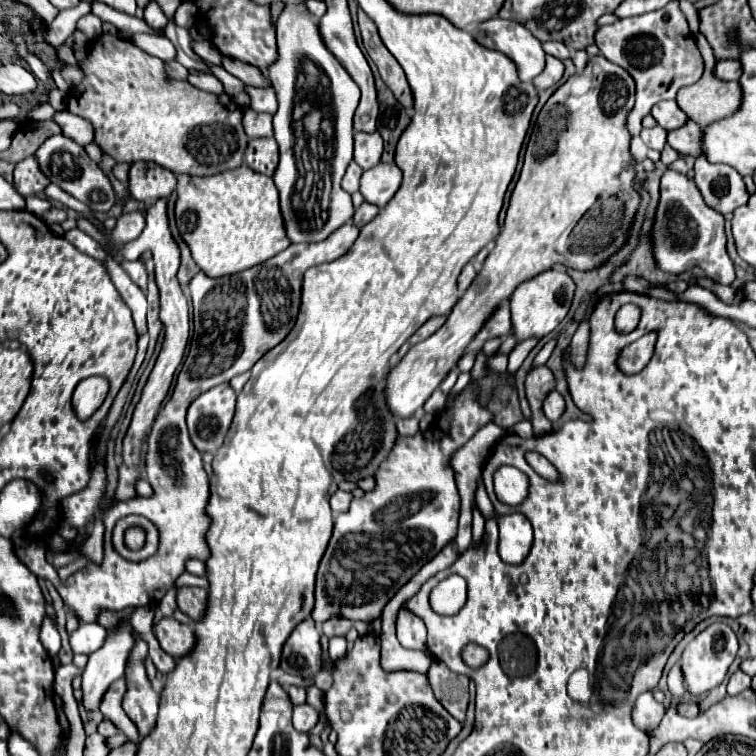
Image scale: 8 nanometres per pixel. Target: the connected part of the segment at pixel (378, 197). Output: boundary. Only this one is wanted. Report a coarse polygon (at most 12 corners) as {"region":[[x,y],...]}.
{"region":[[395,163],[361,175],[367,203],[385,207],[401,185]]}

